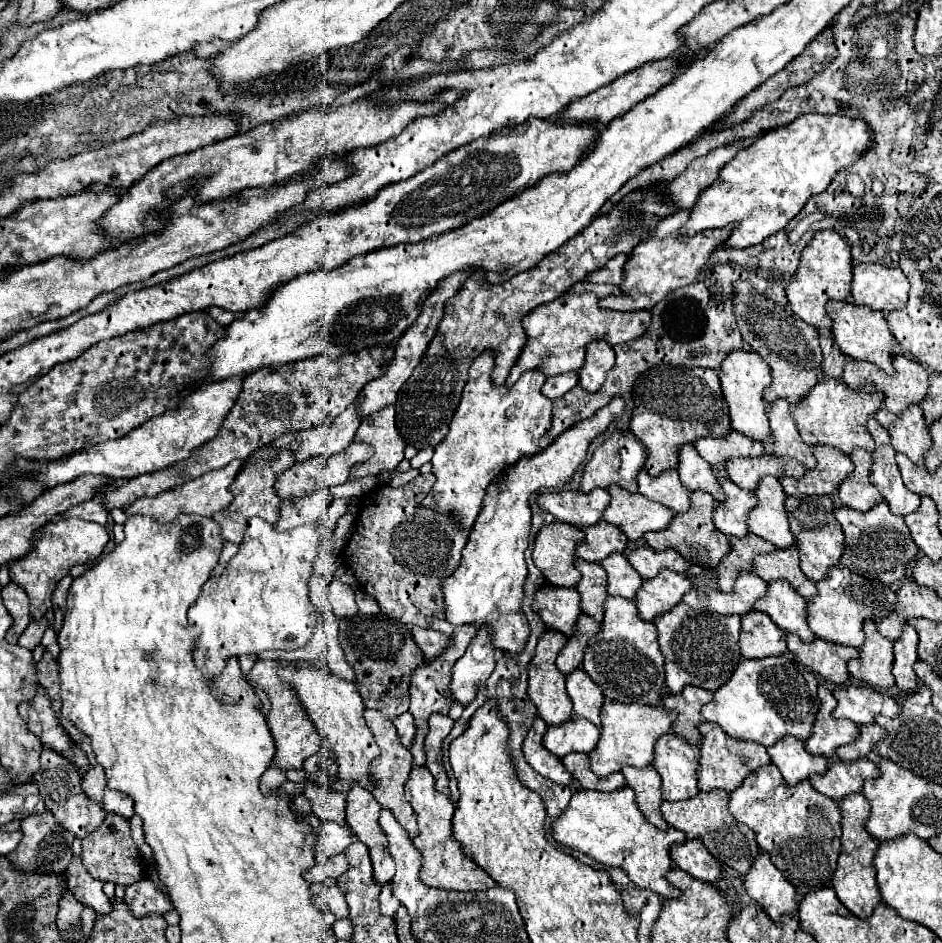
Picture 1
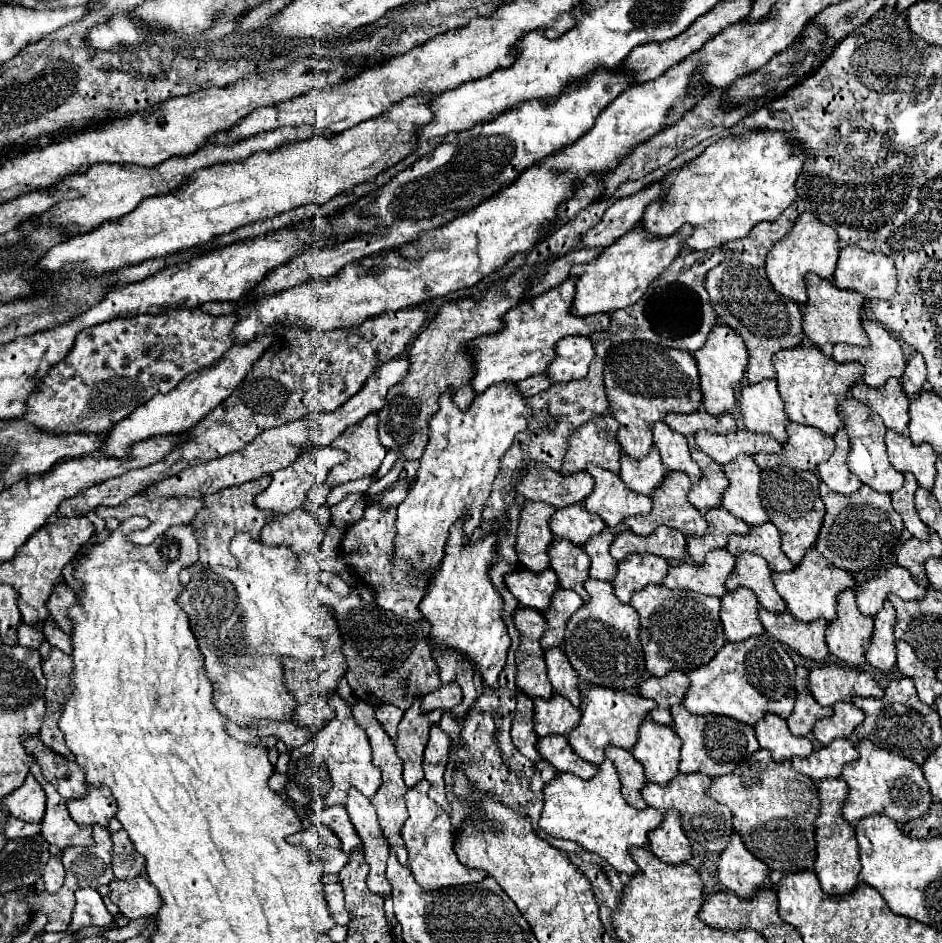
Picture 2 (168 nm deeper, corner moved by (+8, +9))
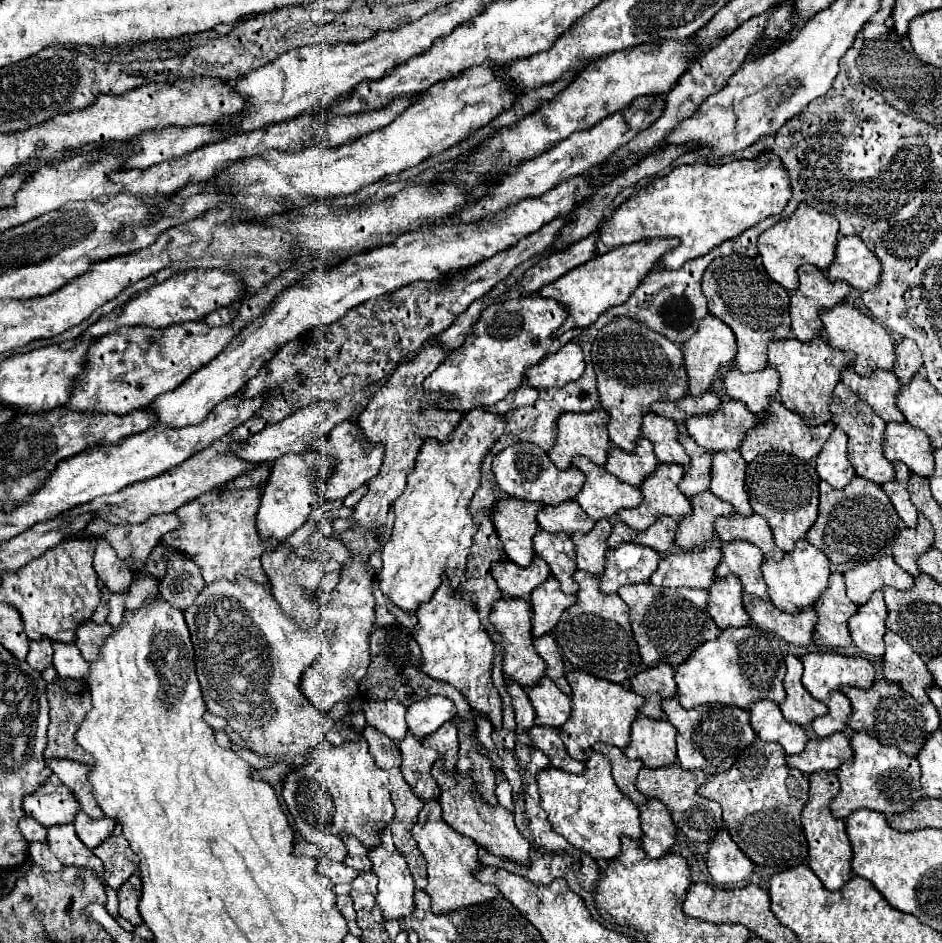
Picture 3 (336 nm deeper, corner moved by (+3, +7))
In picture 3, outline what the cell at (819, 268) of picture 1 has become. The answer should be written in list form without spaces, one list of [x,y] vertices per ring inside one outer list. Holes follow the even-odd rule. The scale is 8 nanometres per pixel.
[[[801,202],[789,218],[779,220],[775,226],[767,228],[757,238],[757,248],[763,260],[763,268],[775,282],[791,290],[797,284],[799,264],[815,264],[817,268],[827,268],[827,264],[831,264],[831,260],[835,258],[837,232],[839,232],[839,224],[835,216],[827,212],[819,212],[811,208],[807,202]]]

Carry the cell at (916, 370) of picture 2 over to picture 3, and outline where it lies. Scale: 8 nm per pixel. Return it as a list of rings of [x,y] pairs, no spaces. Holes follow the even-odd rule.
[[[901,338],[899,342],[901,342],[899,346],[895,344],[897,360],[895,360],[893,372],[895,372],[895,376],[899,378],[901,384],[909,384],[913,374],[921,368],[921,352],[919,352],[917,344],[909,338]]]

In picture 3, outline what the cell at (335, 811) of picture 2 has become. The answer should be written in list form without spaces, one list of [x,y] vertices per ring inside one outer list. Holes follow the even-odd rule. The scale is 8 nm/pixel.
[[[341,836],[341,840],[345,842],[347,850],[349,850],[349,858],[345,858],[343,862],[351,868],[355,868],[357,872],[367,872],[371,870],[371,860],[367,858],[367,850],[357,842],[357,840],[351,840],[349,836]]]

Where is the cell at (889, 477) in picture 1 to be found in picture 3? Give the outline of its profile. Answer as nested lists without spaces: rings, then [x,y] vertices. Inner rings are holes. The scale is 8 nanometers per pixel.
[[[839,382],[835,386],[835,390],[833,390],[831,400],[829,400],[829,412],[833,416],[835,426],[839,426],[847,434],[847,438],[849,438],[847,456],[849,456],[849,462],[855,468],[855,472],[859,476],[863,476],[865,480],[871,480],[875,484],[885,484],[885,482],[895,480],[895,476],[893,476],[893,464],[883,456],[883,450],[881,450],[885,422],[873,412],[873,408],[869,404],[861,402],[851,392],[849,386],[845,386],[843,382]],[[835,398],[837,398],[837,402],[835,402]]]

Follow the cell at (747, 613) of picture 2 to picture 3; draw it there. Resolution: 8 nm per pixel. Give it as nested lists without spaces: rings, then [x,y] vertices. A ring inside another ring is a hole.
[[[735,574],[715,578],[707,592],[709,592],[707,612],[721,630],[727,626],[747,626],[751,622],[741,604],[743,586],[739,584],[739,578]]]

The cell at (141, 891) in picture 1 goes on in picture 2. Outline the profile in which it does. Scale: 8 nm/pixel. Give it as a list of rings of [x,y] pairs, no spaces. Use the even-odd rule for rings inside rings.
[[[134,876],[128,880],[114,878],[110,882],[110,888],[112,888],[110,900],[130,920],[152,916],[162,908],[160,892],[142,876]]]

